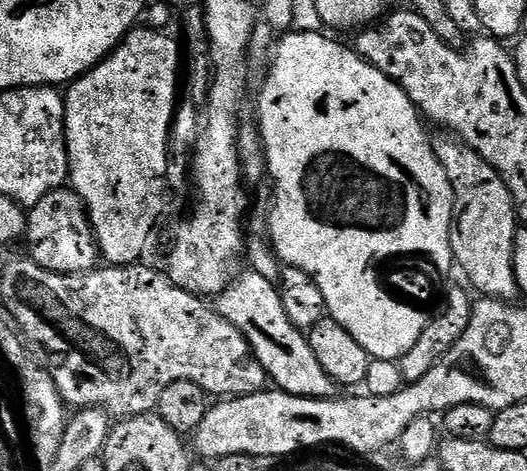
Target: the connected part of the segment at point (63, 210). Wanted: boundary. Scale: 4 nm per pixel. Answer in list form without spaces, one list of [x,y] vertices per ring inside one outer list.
[[[67,186],[49,193],[30,209],[25,244],[31,247],[30,259],[37,261],[45,270],[54,272],[89,272],[101,260],[99,245],[95,243],[95,232],[91,229],[91,219],[87,217],[87,205]]]

